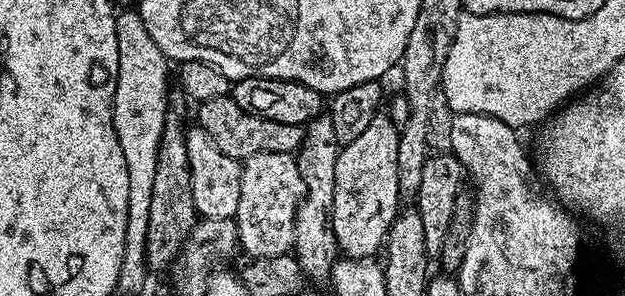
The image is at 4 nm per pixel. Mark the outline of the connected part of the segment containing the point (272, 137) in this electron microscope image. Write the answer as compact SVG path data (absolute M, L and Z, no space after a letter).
M233 97L204 100L197 103L197 125L208 132L212 144L224 152L224 156L232 156L239 160L252 157L256 152L280 152L281 154L294 154L302 144L303 127L292 124L276 124L276 120L264 120L260 116L252 116L236 104Z

